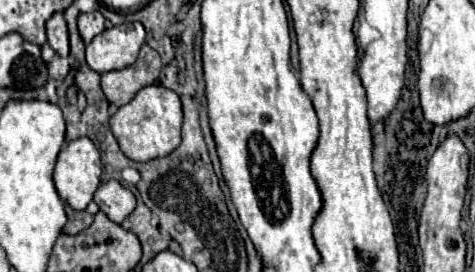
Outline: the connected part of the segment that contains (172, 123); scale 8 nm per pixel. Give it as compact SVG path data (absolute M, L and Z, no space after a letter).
M151 84L137 92L137 96L121 106L109 120L111 132L117 138L123 154L133 162L149 162L171 154L181 144L181 100L175 92Z

